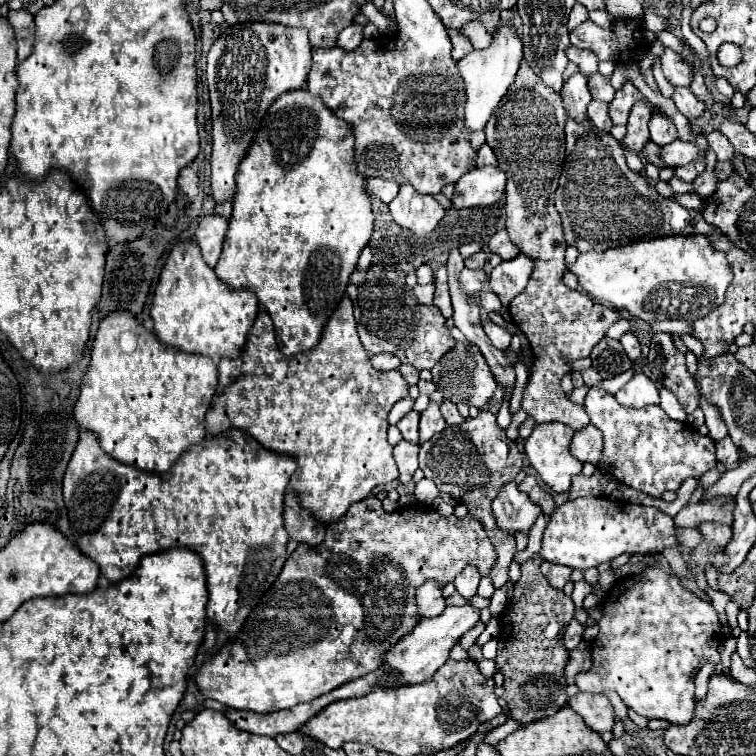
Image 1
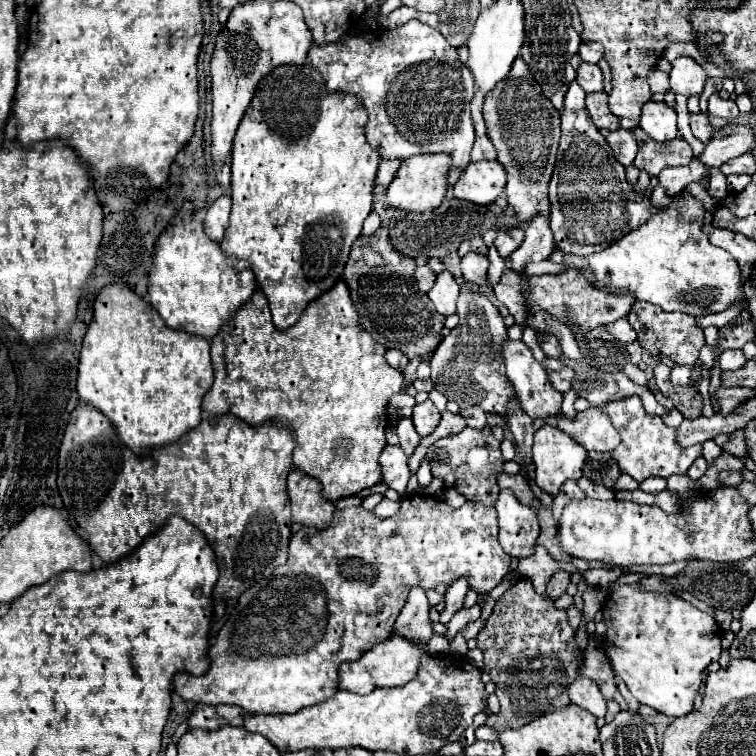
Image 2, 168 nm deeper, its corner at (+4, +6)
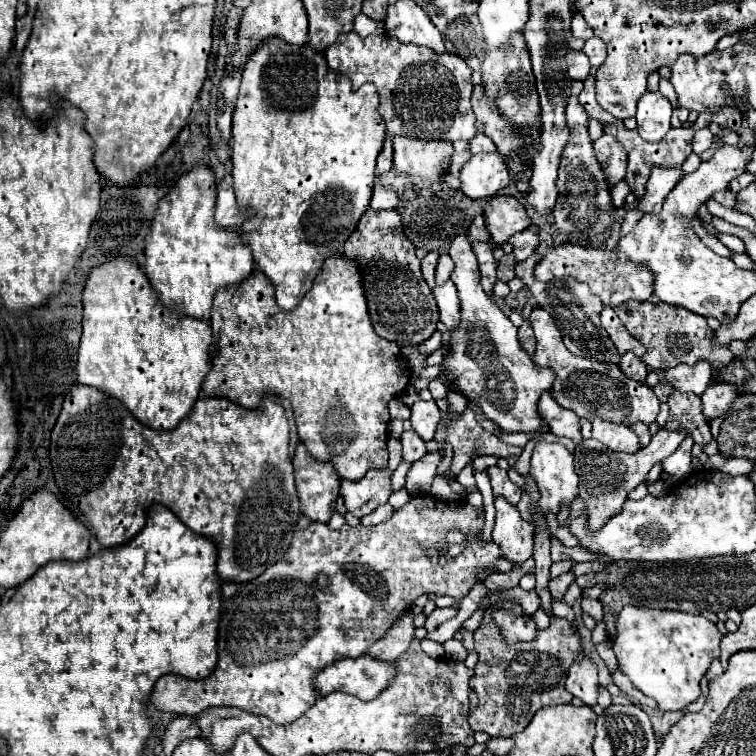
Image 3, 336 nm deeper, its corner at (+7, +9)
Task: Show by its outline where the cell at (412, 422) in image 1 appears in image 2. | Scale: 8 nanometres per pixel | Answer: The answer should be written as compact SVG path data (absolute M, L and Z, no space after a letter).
M400 418L398 426L396 426L396 432L398 432L398 438L400 438L400 446L404 448L404 452L408 456L412 456L414 448L420 444L420 436L418 432L414 430L414 424L410 418Z

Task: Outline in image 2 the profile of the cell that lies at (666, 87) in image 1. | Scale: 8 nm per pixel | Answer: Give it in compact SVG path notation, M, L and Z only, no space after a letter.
M678 94L676 101L678 104L676 104L675 110L677 113L679 134L690 146L692 146L692 150L694 150L694 152L696 152L696 156L698 156L698 154L704 150L704 144L702 144L698 138L695 138L691 132L688 116L689 112L687 109L687 97L682 94Z

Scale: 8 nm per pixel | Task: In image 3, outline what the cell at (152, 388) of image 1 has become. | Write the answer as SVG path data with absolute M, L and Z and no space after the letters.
M117 257L91 269L83 289L83 335L77 351L77 381L117 397L143 425L155 431L171 431L189 415L201 393L203 379L211 371L211 345L211 325L167 309L131 257Z

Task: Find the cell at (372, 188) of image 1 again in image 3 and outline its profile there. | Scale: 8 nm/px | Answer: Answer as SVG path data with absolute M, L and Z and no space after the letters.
M387 137L387 139L385 139L385 145L383 145L383 151L381 151L379 157L377 157L377 171L379 171L379 173L385 173L385 171L391 169L391 165L393 165L393 143L391 143L391 139Z

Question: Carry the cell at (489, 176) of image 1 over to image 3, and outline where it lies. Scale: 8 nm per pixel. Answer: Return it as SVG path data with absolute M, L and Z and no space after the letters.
M499 153L473 155L461 171L461 191L471 199L489 199L509 183L511 175Z

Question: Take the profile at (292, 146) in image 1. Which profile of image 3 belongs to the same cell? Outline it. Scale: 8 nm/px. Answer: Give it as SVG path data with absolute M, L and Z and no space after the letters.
M271 37L271 41L263 41L255 53L247 59L243 67L243 79L241 79L241 89L239 97L235 101L235 111L233 111L233 131L231 131L231 163L233 163L233 189L239 199L241 209L251 209L253 217L243 223L241 237L251 245L255 265L267 273L271 283L277 289L277 303L281 309L291 311L297 307L297 303L303 299L303 295L311 289L313 279L317 277L323 261L331 253L341 253L345 239L355 231L359 217L365 213L371 201L373 193L373 181L375 181L375 159L379 155L379 149L383 149L383 139L385 139L385 125L383 119L379 117L379 93L375 93L375 85L367 83L361 85L357 91L351 89L351 81L335 71L327 69L327 61L323 53L315 53L309 45L289 45L285 41L279 41L279 37Z

